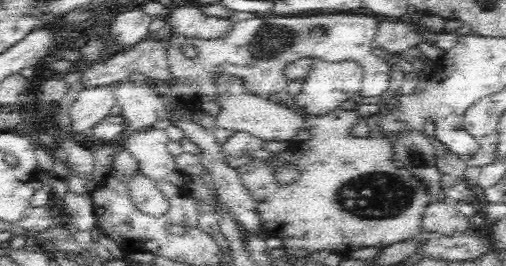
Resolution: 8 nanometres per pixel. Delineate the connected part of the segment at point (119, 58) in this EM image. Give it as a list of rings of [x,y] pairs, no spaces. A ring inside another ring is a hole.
[[[156,36],[146,37],[135,46],[124,49],[114,55],[110,55],[100,62],[79,67],[82,72],[81,81],[85,89],[94,89],[100,85],[112,85],[125,81],[130,73],[140,73],[156,81],[160,86],[171,86],[171,75],[169,75],[169,63],[167,60],[167,45],[165,40]]]

